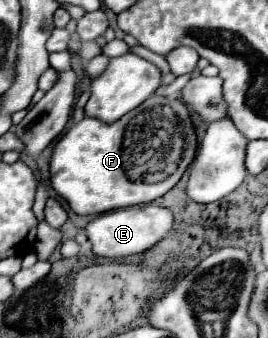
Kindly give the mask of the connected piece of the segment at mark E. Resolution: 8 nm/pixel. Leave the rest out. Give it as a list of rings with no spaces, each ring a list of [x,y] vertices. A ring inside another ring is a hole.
[[[149,203],[149,205],[115,209],[105,215],[99,215],[87,223],[85,233],[93,245],[95,255],[107,257],[107,259],[125,259],[129,255],[137,255],[137,253],[147,251],[157,241],[167,237],[171,229],[173,229],[173,213],[165,207],[157,207],[157,205]]]

